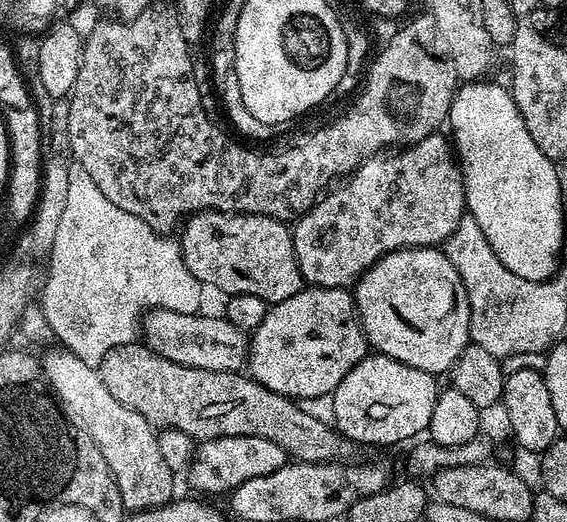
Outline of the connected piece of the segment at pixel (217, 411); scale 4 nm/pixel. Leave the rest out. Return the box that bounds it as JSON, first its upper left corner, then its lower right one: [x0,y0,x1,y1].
[96,341,359,463]

